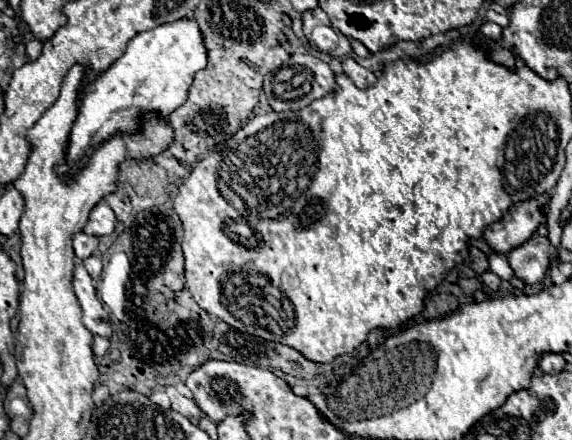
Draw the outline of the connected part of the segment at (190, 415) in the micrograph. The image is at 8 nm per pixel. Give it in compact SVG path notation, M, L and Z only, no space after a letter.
M164 386L170 402L172 402L172 410L184 414L192 424L198 424L198 418L202 414L202 410L196 406L196 402L192 398L186 398L184 394L180 394L174 386Z

